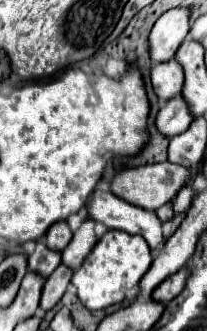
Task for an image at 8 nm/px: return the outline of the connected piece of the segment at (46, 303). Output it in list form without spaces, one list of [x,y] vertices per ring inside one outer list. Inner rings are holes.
[[[60,265],[48,279],[46,279],[46,285],[44,285],[44,291],[42,291],[42,309],[44,311],[50,311],[60,299],[62,295],[66,293],[66,287],[72,279],[72,269],[66,267],[66,265]]]

